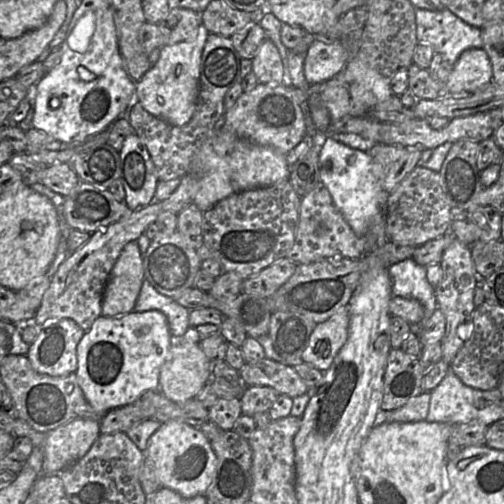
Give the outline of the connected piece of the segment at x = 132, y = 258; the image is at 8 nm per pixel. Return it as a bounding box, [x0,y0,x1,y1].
[102,241,144,316]

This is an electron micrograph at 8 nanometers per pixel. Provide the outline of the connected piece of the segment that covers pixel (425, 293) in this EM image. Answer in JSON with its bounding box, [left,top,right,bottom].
[388,258,437,320]

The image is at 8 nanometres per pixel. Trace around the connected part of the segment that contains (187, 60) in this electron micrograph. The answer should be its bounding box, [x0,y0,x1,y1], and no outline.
[136,23,209,126]

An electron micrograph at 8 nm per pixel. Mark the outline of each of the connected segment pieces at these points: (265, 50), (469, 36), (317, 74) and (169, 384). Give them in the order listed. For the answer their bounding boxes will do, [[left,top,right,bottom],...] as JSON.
[[252,38,284,85],[415,8,483,65],[304,37,351,85],[159,330,212,403]]

